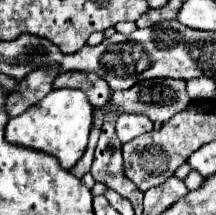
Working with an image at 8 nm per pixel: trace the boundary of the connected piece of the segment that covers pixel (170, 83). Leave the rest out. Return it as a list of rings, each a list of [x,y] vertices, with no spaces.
[[[174,78],[144,80],[124,92],[112,92],[120,114],[144,114],[154,122],[166,122],[190,104],[186,82]]]

